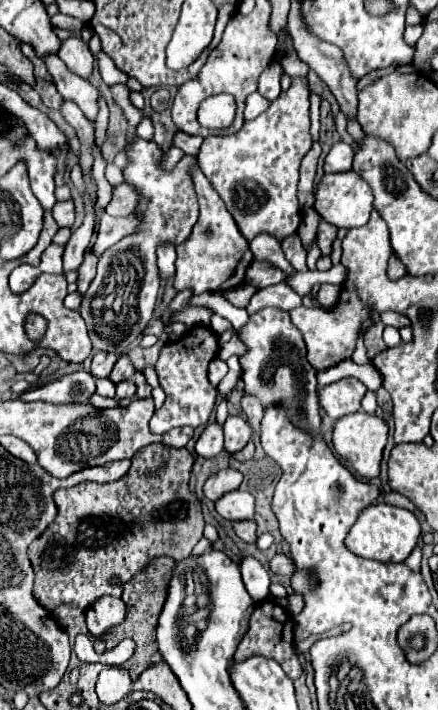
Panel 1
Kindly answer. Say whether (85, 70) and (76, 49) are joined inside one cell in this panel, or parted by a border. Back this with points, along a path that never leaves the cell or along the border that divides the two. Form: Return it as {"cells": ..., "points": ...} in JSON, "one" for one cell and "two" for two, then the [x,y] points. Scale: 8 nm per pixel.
{"cells":"one","points":[[81,60]]}

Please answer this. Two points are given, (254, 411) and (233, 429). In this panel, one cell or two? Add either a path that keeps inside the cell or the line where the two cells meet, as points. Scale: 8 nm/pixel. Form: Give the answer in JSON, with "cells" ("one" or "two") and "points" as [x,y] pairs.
{"cells":"two","points":[[241,413],[245,417],[247,417],[247,421],[250,423],[250,426],[253,430],[253,435],[255,437]]}

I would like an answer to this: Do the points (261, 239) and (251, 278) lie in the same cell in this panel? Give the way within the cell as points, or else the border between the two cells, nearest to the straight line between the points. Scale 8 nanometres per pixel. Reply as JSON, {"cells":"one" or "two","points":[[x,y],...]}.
{"cells":"two","points":[[253,260],[269,262],[272,266],[277,266],[280,270],[283,270],[287,275]]}

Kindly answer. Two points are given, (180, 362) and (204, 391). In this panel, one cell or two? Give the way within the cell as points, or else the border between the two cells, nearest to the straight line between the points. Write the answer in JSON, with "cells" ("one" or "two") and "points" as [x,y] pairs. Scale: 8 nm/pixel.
{"cells":"one","points":[[190,379]]}

